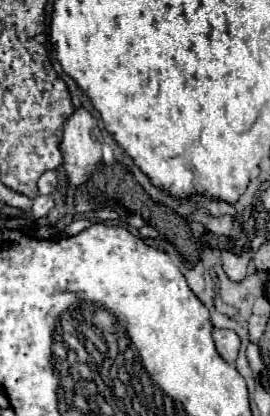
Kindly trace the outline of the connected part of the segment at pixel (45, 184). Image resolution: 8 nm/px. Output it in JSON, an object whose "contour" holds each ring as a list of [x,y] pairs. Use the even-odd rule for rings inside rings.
{"contour":[[[45,172],[41,174],[39,182],[37,182],[39,194],[51,194],[57,190],[57,174],[55,172]]]}

